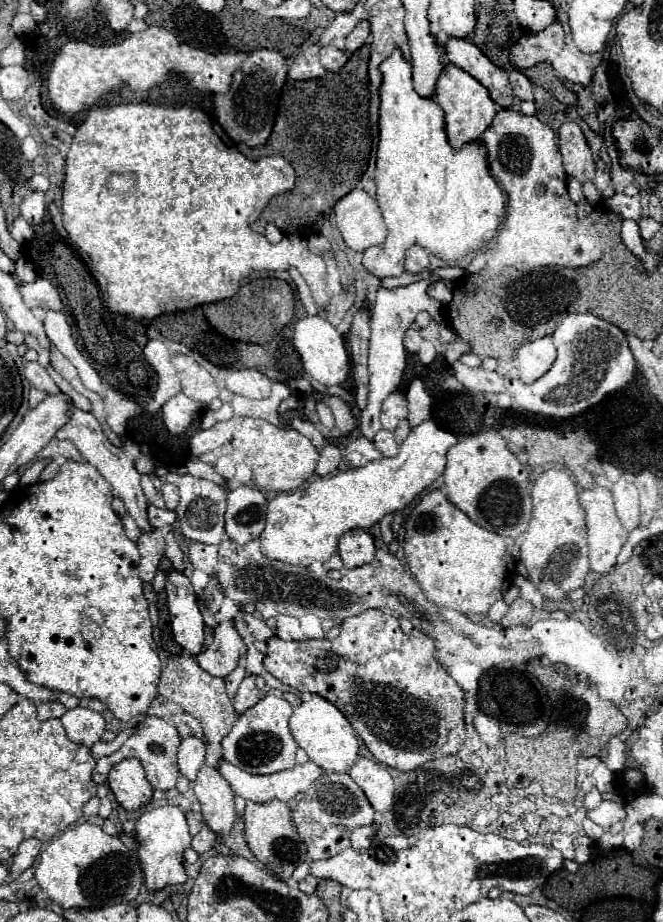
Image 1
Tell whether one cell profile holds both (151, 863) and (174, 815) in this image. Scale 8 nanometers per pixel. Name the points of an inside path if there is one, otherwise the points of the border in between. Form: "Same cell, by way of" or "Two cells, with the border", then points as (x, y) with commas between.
Same cell, by way of (171, 843)

